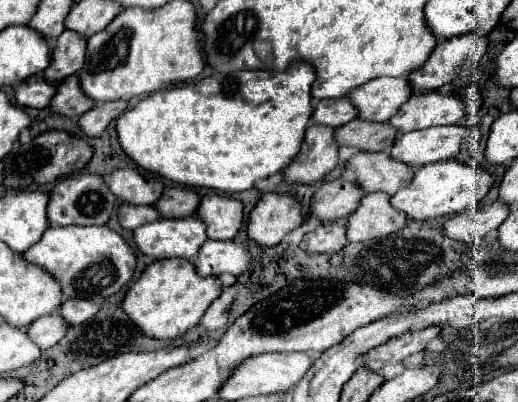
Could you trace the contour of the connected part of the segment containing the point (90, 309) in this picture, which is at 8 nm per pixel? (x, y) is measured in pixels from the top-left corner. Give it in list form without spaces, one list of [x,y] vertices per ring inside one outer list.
[[[69,299],[61,305],[59,313],[65,319],[67,325],[81,325],[85,321],[89,321],[89,317],[93,317],[97,313],[99,305],[85,301],[85,299]]]

